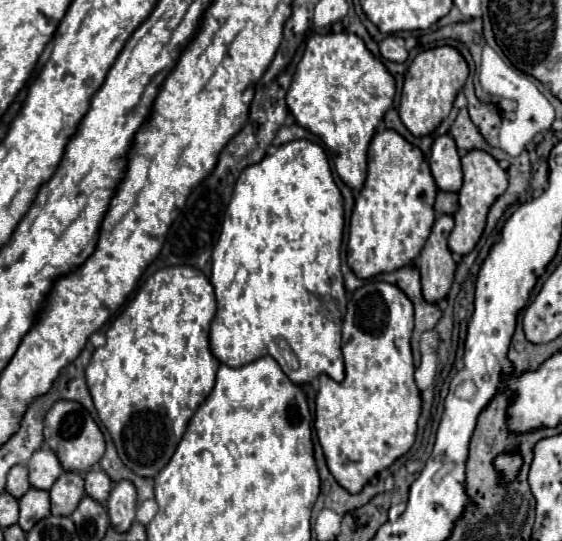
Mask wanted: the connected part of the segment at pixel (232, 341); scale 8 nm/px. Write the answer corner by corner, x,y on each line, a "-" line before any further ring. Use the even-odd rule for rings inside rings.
307,139
289,141
279,145
271,155
265,155
257,165
241,171
225,213
221,237
213,249
211,283
217,295
217,315
211,323
209,343
221,363
241,367
263,355
271,355
297,385
321,373
327,373
335,381
345,377
341,323
347,297
339,257
343,223
343,197
333,181
329,159
321,145

